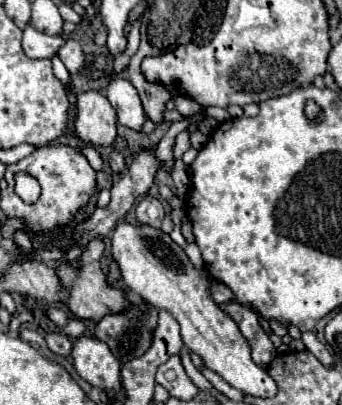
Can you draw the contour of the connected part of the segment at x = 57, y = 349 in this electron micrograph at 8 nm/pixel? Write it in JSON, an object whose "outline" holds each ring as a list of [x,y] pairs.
{"outline":[[[48,332],[46,336],[46,344],[48,348],[54,352],[54,354],[60,354],[60,356],[68,356],[72,352],[72,342],[66,334],[62,332]]]}

